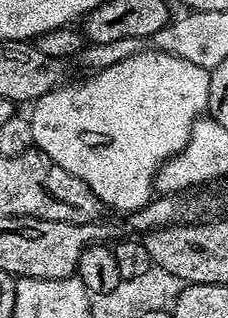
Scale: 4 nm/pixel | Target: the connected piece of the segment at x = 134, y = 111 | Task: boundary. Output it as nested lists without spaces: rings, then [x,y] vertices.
[[[147,48],[138,55],[130,56],[126,60],[121,60],[119,63],[112,64],[111,67],[105,67],[86,77],[90,78],[84,79],[83,82],[72,83],[73,81],[71,81],[69,84],[63,84],[33,103],[34,111],[30,114],[30,134],[34,137],[33,145],[43,154],[48,155],[53,162],[60,164],[60,168],[64,168],[72,176],[84,180],[88,184],[88,188],[92,188],[94,195],[102,201],[103,207],[110,209],[111,206],[114,212],[140,210],[147,202],[151,201],[154,179],[158,169],[162,167],[167,158],[180,153],[184,144],[190,139],[195,122],[207,113],[210,71],[204,67],[198,67],[186,59],[180,59],[176,55],[166,54],[157,48]]]

